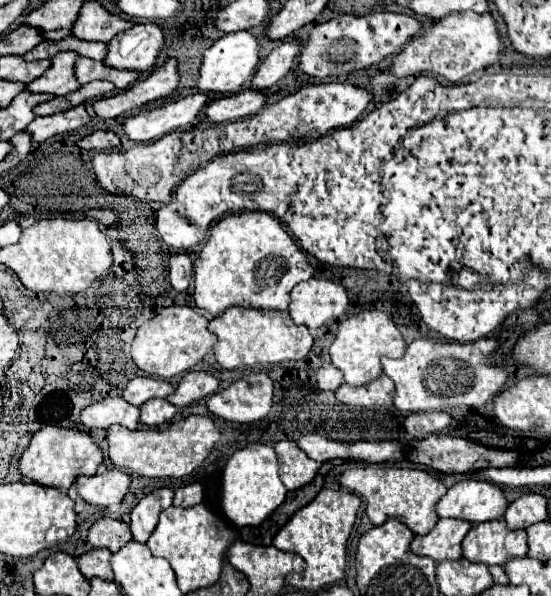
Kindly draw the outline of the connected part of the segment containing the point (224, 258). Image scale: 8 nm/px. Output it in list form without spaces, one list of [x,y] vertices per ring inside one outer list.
[[[262,211],[234,213],[210,229],[210,237],[194,261],[194,301],[214,317],[232,305],[286,311],[294,285],[312,275],[308,255],[286,233],[278,217]]]

